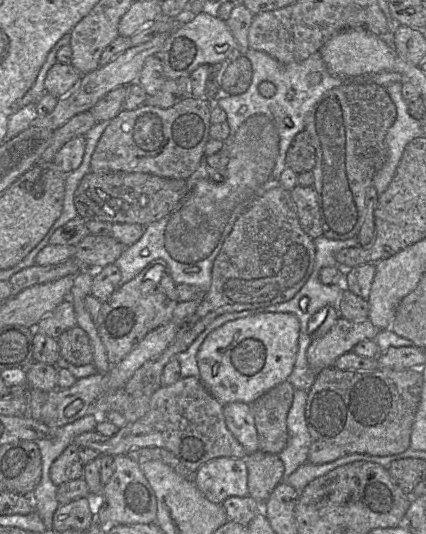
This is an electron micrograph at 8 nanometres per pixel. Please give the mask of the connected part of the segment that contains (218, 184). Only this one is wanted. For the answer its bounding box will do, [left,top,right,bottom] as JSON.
[114,49,350,291]

